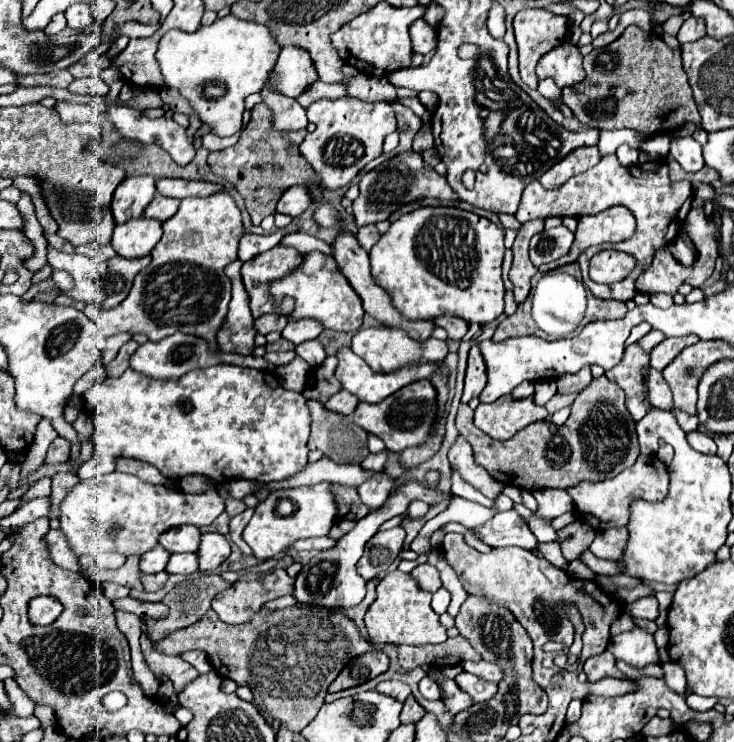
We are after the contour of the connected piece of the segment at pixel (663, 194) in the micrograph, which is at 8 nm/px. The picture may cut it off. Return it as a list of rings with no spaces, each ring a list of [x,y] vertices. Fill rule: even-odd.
[[[603,156],[599,164],[595,164],[593,168],[585,170],[579,176],[569,178],[561,188],[555,190],[545,190],[537,180],[531,182],[525,190],[523,190],[523,198],[519,204],[519,210],[515,214],[515,218],[519,222],[527,222],[533,218],[549,218],[549,216],[585,216],[585,214],[597,214],[603,208],[611,208],[611,206],[625,206],[633,212],[633,216],[637,218],[637,230],[635,236],[627,242],[621,244],[611,244],[611,248],[623,248],[623,252],[633,254],[637,258],[637,270],[631,272],[625,280],[615,282],[615,284],[595,284],[589,274],[589,260],[593,254],[597,254],[601,248],[607,248],[607,244],[595,246],[595,248],[587,248],[583,254],[579,254],[579,266],[583,272],[583,284],[593,292],[593,296],[597,298],[615,298],[615,300],[631,300],[637,292],[635,292],[635,280],[637,276],[647,270],[647,266],[653,262],[653,254],[655,250],[667,246],[669,242],[673,242],[681,228],[683,222],[691,210],[691,202],[693,202],[693,186],[689,180],[683,182],[673,182],[669,178],[669,168],[665,160],[659,160],[657,170],[643,170],[641,166],[621,166],[617,156]]]

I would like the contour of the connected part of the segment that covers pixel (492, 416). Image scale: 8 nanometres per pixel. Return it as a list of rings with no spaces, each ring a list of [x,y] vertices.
[[[503,396],[493,404],[479,404],[475,410],[475,426],[495,440],[509,440],[515,432],[523,430],[527,424],[543,418],[547,418],[547,410],[543,406],[535,406],[533,398],[515,400],[513,396]]]

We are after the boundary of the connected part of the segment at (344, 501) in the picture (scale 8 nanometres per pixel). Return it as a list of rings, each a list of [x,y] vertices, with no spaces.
[[[333,484],[331,492],[339,508],[337,520],[358,521],[370,512],[369,508],[361,502],[356,488]]]

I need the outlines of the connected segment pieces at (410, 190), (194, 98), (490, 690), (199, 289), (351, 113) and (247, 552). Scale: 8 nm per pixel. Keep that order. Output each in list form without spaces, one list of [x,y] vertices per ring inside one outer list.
[[[413,150],[403,152],[403,154],[383,162],[375,170],[367,172],[359,182],[359,190],[361,190],[361,194],[353,202],[353,214],[355,214],[357,226],[367,226],[367,224],[387,220],[389,214],[395,212],[401,204],[417,200],[417,198],[433,196],[433,198],[443,198],[443,200],[457,200],[457,194],[451,190],[445,176],[437,174],[431,166],[427,166],[423,162],[421,154],[417,154]]]
[[[229,14],[195,32],[165,32],[155,58],[161,66],[165,86],[179,90],[181,96],[189,100],[195,114],[199,114],[201,122],[209,124],[211,132],[217,136],[233,136],[241,130],[241,116],[245,110],[243,100],[265,86],[279,50],[269,28]]]
[[[469,672],[457,674],[457,676],[455,676],[455,682],[457,682],[457,686],[459,686],[463,692],[467,692],[467,694],[473,698],[475,704],[493,698],[495,692],[497,692],[497,684],[495,684],[495,682],[485,682],[485,680],[481,680],[481,678],[475,678],[475,676],[469,674]]]
[[[217,192],[207,198],[181,200],[177,214],[163,224],[163,238],[151,252],[153,260],[147,268],[143,268],[135,276],[129,296],[119,306],[101,312],[99,316],[101,332],[105,336],[113,336],[121,332],[129,332],[129,334],[143,332],[151,342],[159,342],[175,332],[183,332],[183,334],[195,334],[203,338],[211,346],[211,350],[219,350],[217,332],[223,328],[227,316],[227,304],[231,298],[231,282],[225,276],[223,268],[229,262],[237,260],[241,236],[243,236],[241,212],[235,200],[227,192]]]
[[[351,96],[319,100],[307,108],[307,118],[317,124],[317,130],[305,136],[299,150],[317,172],[321,186],[331,190],[347,186],[367,162],[381,154],[385,136],[395,132],[395,114],[387,102],[369,104]]]
[[[247,508],[245,512],[241,512],[239,516],[235,516],[233,520],[231,520],[231,540],[241,548],[241,552],[243,552],[243,556],[251,556],[251,548],[243,542],[243,538],[241,538],[241,532],[243,532],[243,528],[247,526],[247,522],[251,520],[251,516],[253,516],[253,510],[251,508]]]

